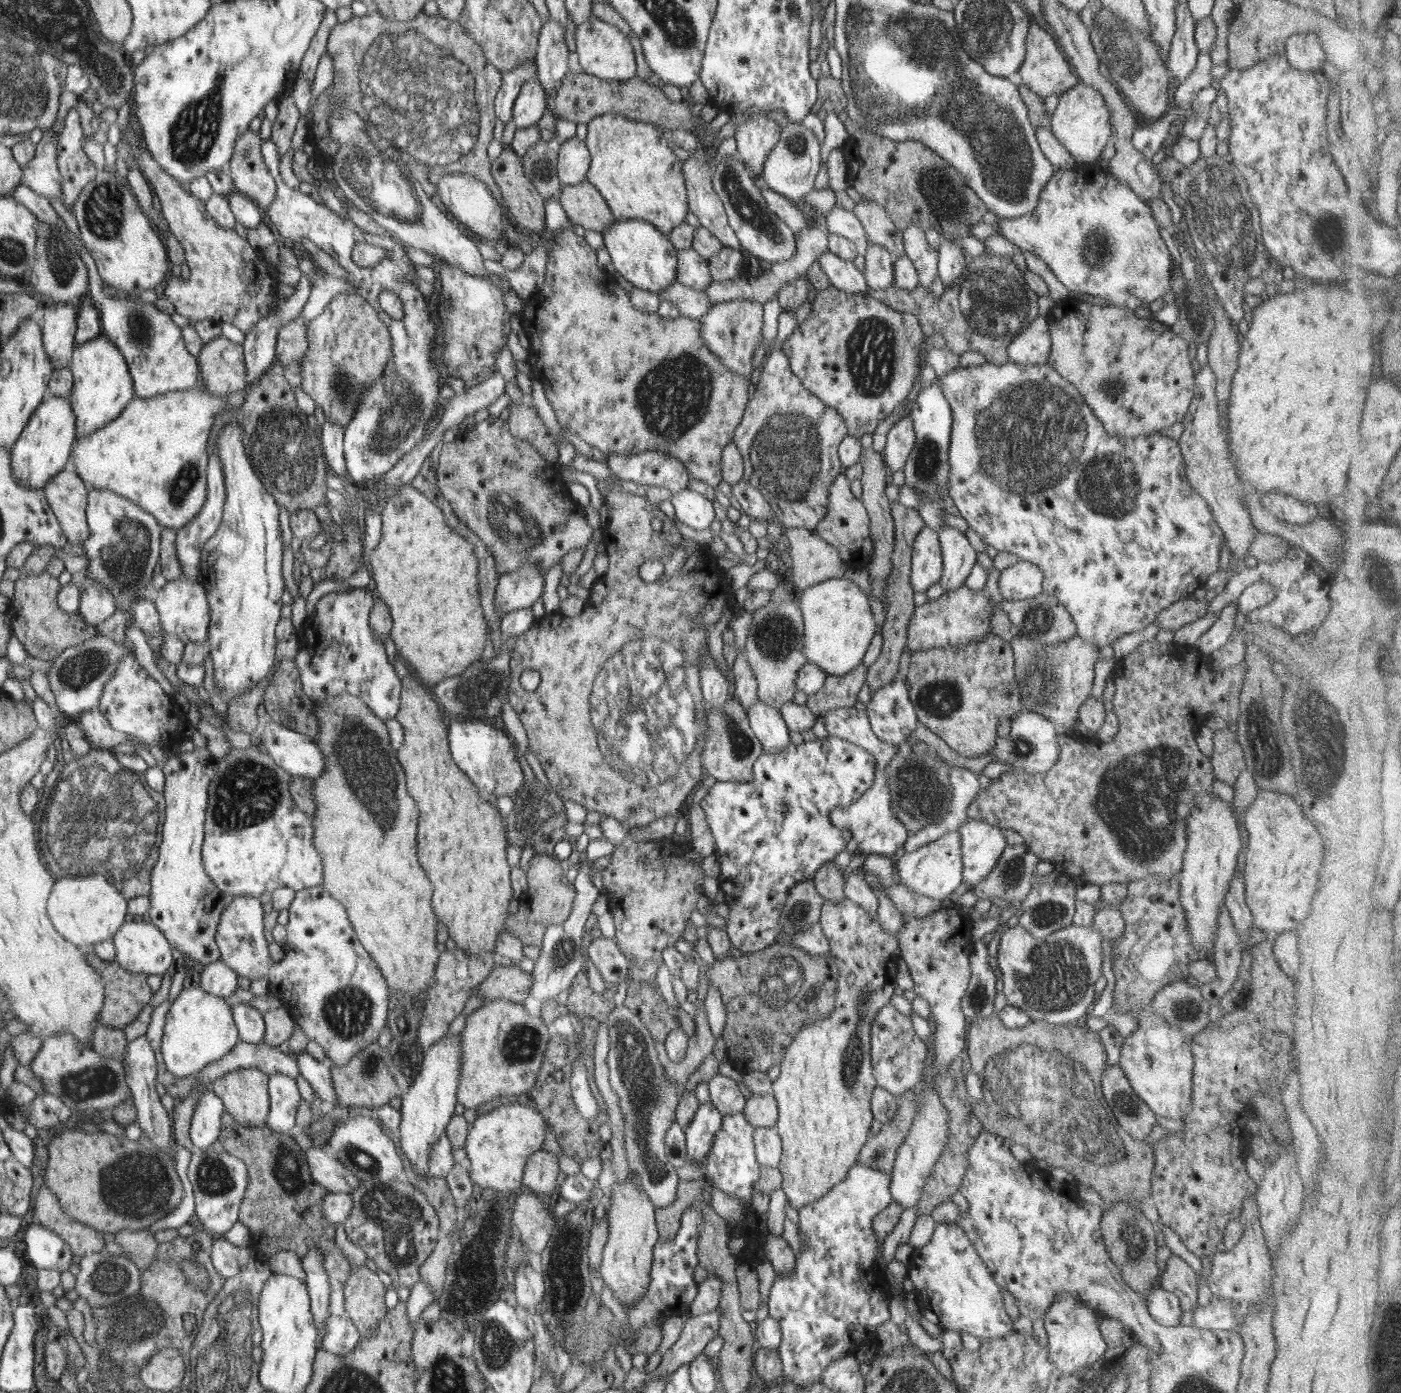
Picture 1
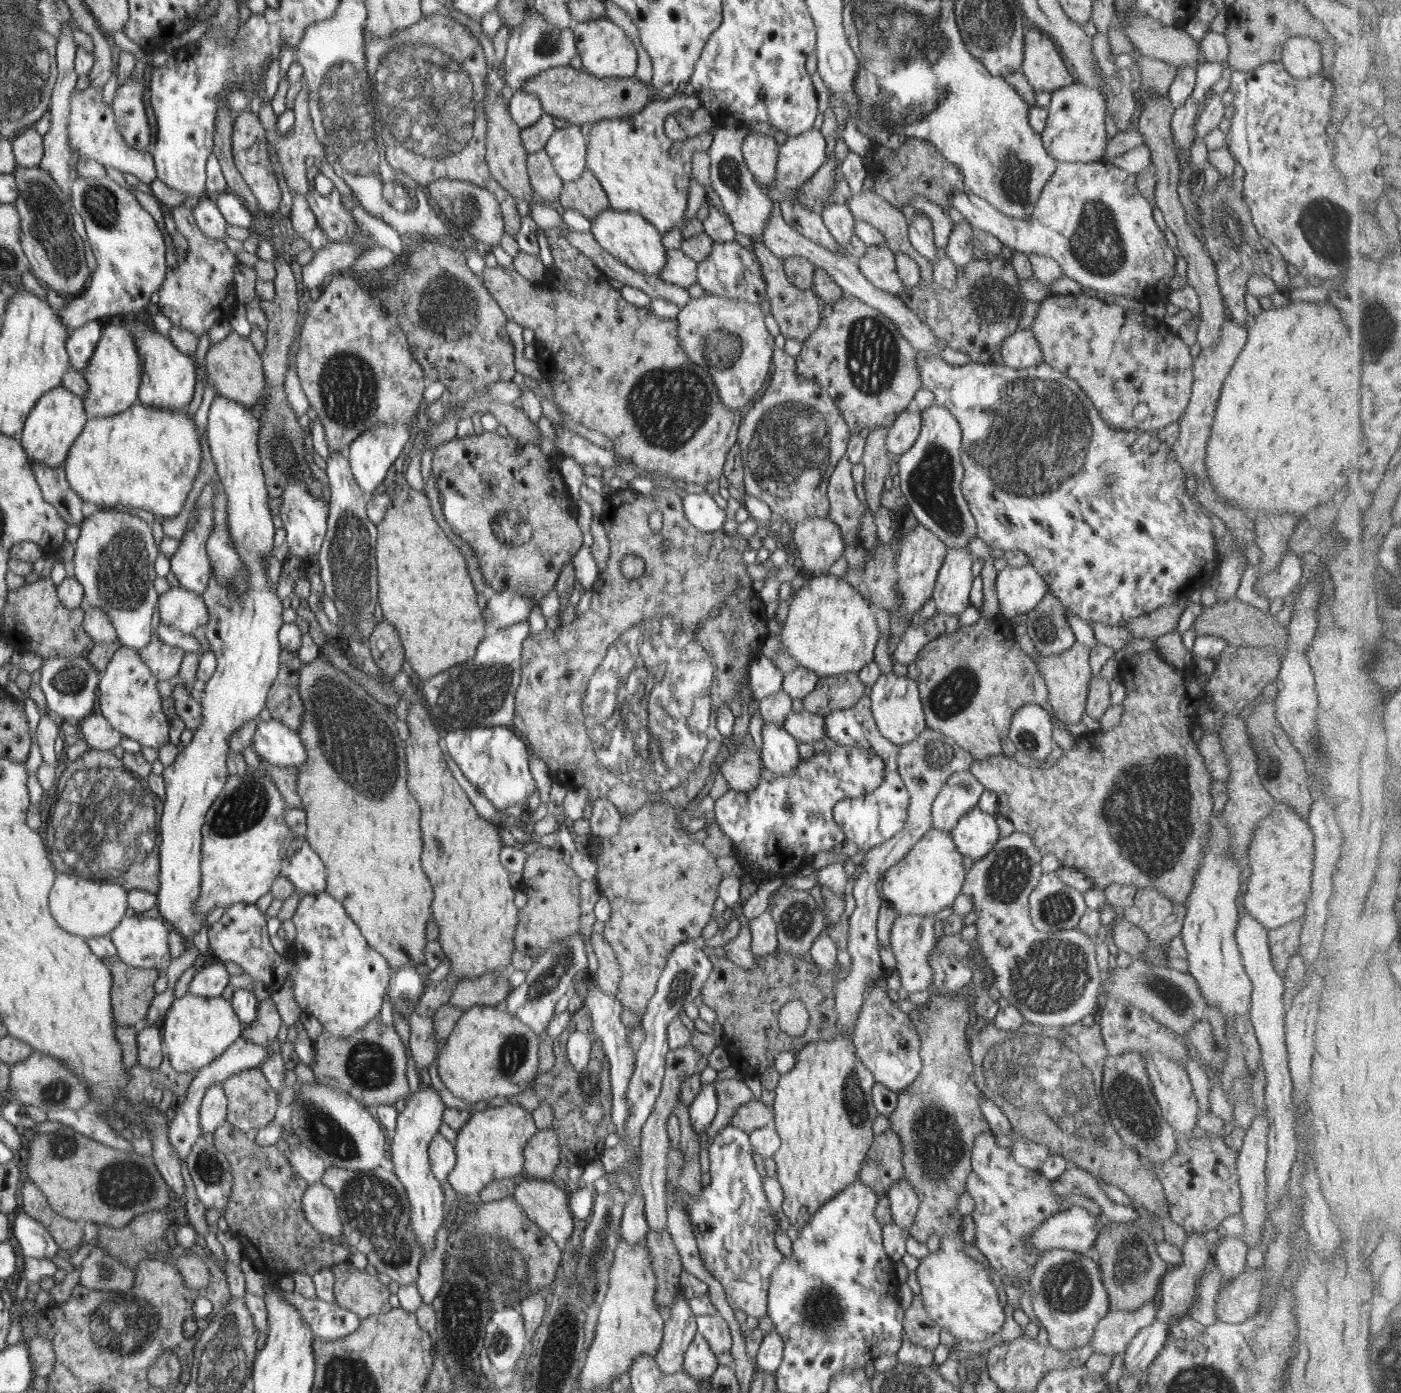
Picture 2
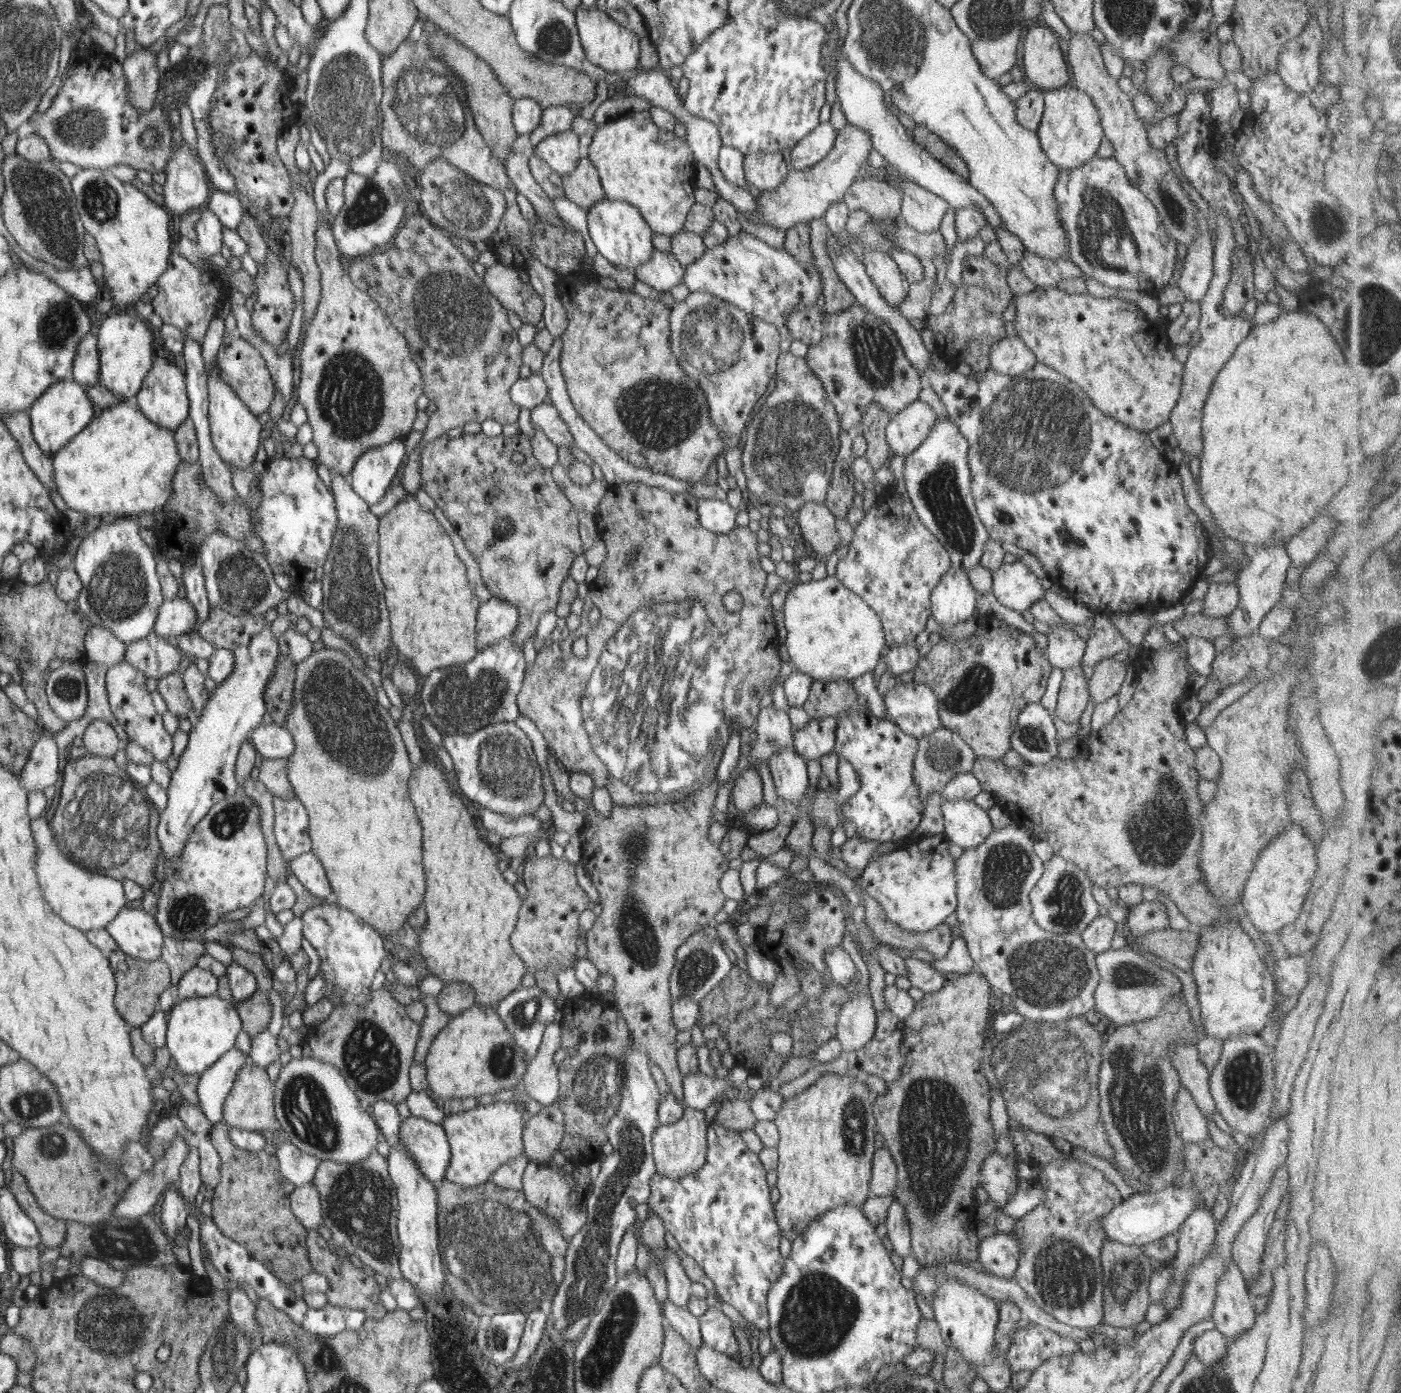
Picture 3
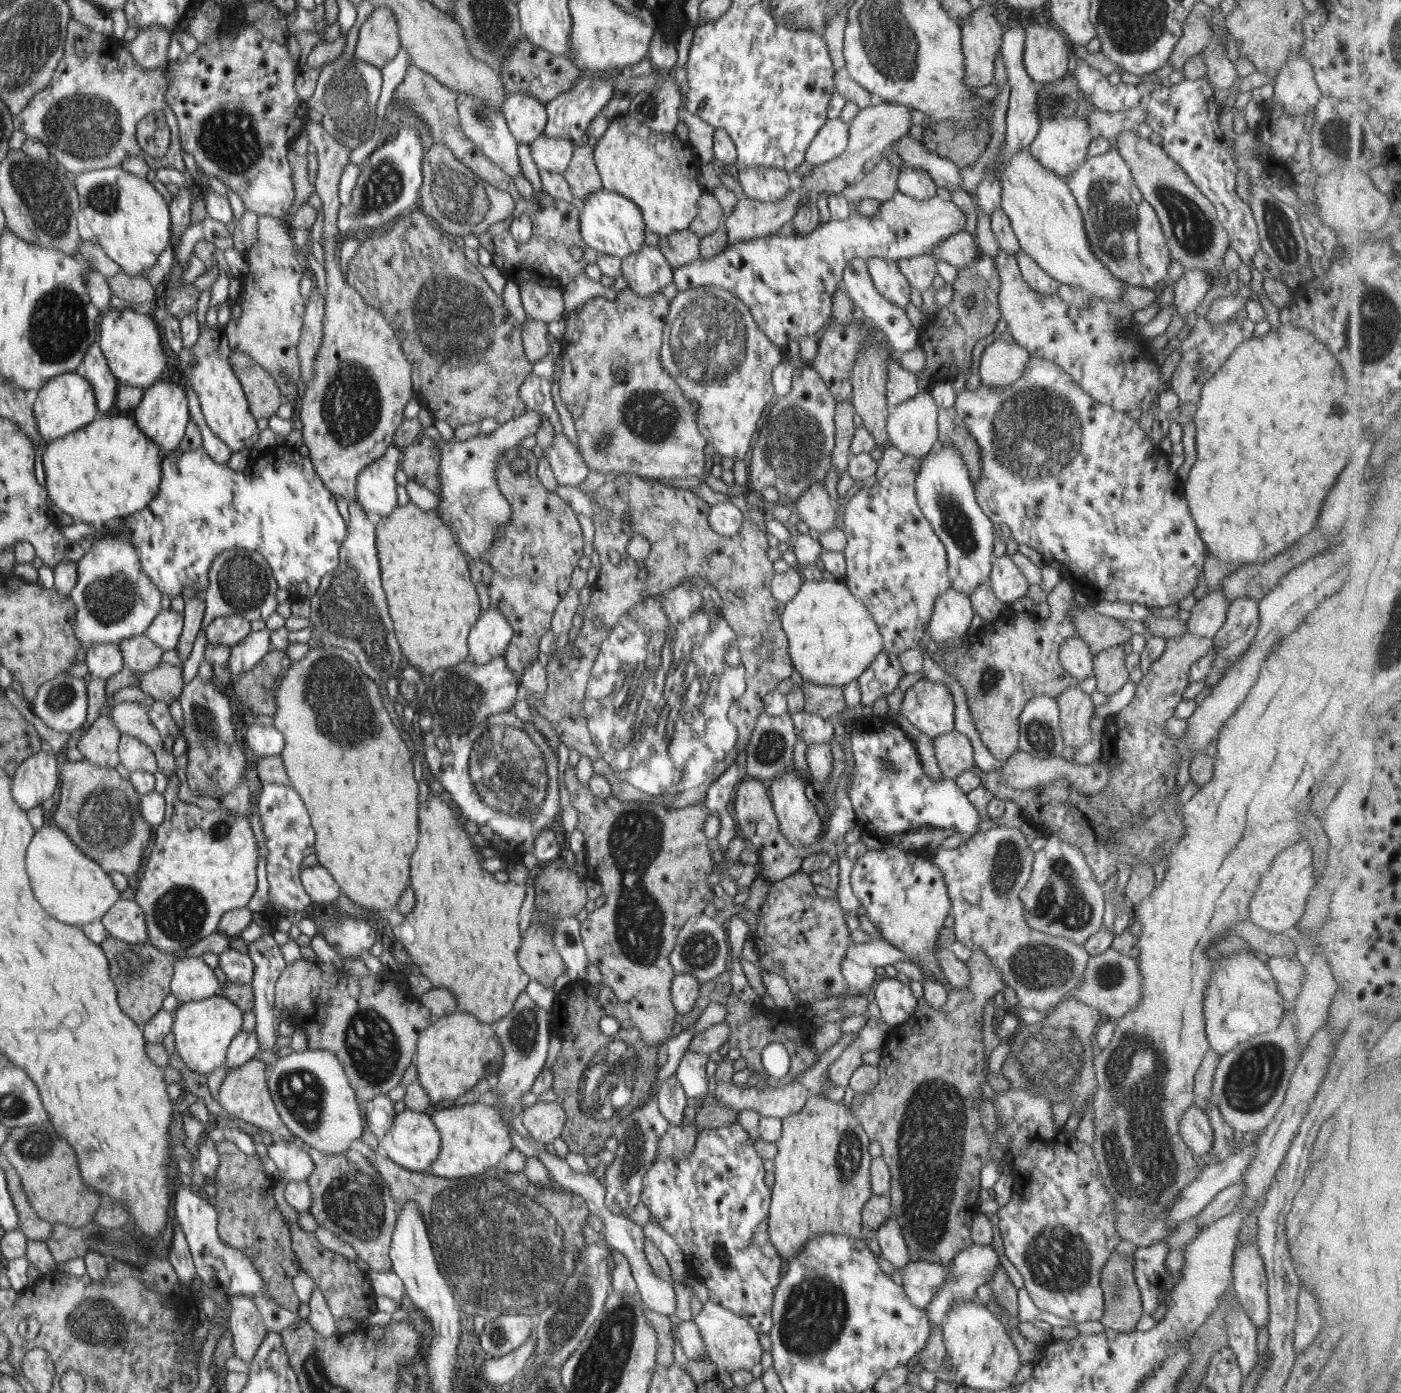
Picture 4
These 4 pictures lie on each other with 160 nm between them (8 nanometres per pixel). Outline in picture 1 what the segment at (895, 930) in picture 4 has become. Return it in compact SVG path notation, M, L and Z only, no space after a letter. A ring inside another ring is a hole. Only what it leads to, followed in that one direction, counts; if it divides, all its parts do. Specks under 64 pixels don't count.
M948 832L941 839L930 842L914 850L911 854L900 853L895 857L894 867L897 883L908 890L943 901L962 884L963 857L961 852L960 832Z

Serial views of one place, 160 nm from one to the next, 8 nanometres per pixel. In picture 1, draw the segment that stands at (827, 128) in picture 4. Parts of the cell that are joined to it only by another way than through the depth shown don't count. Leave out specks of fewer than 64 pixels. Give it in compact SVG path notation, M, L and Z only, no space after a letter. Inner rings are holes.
M790 123L783 129L776 146L766 157L763 172L758 180L774 192L797 203L815 188L815 180L821 165L821 144L816 135L802 125Z

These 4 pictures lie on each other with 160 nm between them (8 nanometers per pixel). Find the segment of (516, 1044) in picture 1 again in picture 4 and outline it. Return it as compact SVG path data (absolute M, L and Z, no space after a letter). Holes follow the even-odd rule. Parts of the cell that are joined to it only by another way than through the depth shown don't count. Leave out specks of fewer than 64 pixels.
M470 1012L439 1017L422 1032L416 1053L417 1079L432 1102L455 1100L470 1092L482 1078L495 1081L502 1072L504 1050L494 1025L482 1023Z

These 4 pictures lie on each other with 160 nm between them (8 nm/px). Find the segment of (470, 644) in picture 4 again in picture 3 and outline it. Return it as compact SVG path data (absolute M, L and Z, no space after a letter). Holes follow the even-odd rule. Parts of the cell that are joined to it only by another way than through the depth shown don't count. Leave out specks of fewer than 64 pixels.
M495 597L480 606L477 626L478 648L488 648L503 638L512 636L518 626L518 617L516 607Z

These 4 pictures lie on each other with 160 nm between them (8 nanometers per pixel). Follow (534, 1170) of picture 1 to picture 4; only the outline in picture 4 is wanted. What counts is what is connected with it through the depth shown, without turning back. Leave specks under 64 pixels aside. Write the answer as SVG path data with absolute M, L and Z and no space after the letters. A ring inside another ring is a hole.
M557 1100L536 1101L523 1111L522 1122L530 1136L551 1147L555 1138L561 1136L567 1121L567 1112Z

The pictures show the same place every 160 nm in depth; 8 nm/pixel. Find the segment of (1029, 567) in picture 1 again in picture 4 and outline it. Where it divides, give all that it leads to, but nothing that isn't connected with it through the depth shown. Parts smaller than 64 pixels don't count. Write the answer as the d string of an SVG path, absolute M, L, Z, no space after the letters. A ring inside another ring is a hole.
M1008 554L994 558L989 580L1001 605L1011 605L1018 598L1023 598L1030 586L1024 573Z

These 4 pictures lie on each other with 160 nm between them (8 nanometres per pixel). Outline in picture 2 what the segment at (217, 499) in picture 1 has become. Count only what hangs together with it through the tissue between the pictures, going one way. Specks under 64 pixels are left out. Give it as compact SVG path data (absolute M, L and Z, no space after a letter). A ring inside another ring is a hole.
M212 480L197 498L196 505L198 514L198 523L192 532L187 532L181 539L180 546L174 556L171 556L171 571L177 576L179 586L186 590L202 595L210 584L211 573L214 567L211 565L209 555L207 554L207 542L214 532L214 498L215 498L215 481Z

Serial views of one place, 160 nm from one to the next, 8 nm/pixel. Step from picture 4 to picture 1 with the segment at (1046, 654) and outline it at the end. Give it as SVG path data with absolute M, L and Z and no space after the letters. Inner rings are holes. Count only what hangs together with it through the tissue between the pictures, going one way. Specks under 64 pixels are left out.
M990 631L981 641L972 641L963 647L952 647L952 648L938 648L930 649L927 651L917 651L918 658L916 658L916 652L912 652L910 657L910 664L908 668L908 674L906 676L905 683L909 688L910 700L914 705L917 717L919 721L927 726L934 734L937 734L952 750L964 758L978 758L981 756L986 756L989 750L993 749L997 739L996 728L1000 724L1000 721L1006 719L1008 716L1013 716L1016 713L1022 711L1022 700L1020 700L1020 685L1017 683L1015 678L1015 656L1013 655L1013 650L1011 643L1003 640L999 635L996 635Z

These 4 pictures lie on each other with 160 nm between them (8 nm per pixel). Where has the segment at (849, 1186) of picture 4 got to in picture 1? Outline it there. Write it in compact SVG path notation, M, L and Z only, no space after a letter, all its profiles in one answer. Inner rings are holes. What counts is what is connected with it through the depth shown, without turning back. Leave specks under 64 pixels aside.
M845 896L844 900L840 902L832 902L826 900L823 902L821 908L821 917L819 918L820 926L822 927L823 934L827 940L828 946L830 946L829 956L834 959L839 970L837 977L837 991L835 994L835 1007L834 1010L825 1016L821 1021L807 1024L804 1028L801 1028L797 1035L793 1038L793 1041L788 1045L787 1051L781 1058L781 1073L774 1080L772 1084L772 1094L774 1094L779 1117L775 1126L777 1127L778 1134L781 1136L781 1159L779 1162L779 1171L783 1176L781 1188L787 1196L787 1200L791 1204L792 1208L801 1209L803 1206L822 1198L829 1190L836 1186L839 1182L842 1182L847 1175L847 1172L853 1167L859 1158L859 1152L862 1147L871 1142L870 1125L874 1119L874 1115L871 1109L871 1098L874 1090L877 1088L876 1079L874 1078L871 1065L871 1044L870 1044L870 1027L871 1022L876 1018L878 1011L886 1005L890 1005L890 997L894 994L894 988L896 984L897 962L901 958L901 951L899 950L898 942L892 937L889 932L884 932L883 927L879 923L879 919L873 918L871 914L868 914L857 902L850 900Z

